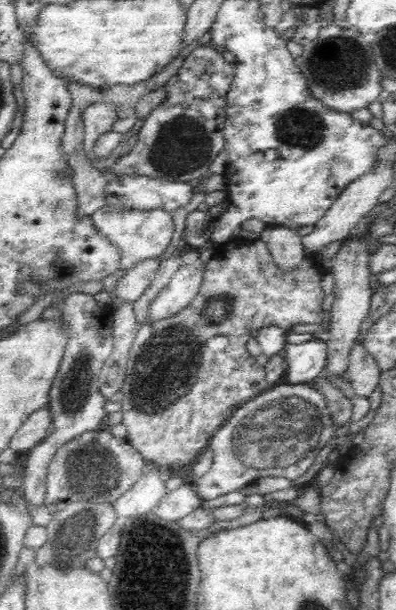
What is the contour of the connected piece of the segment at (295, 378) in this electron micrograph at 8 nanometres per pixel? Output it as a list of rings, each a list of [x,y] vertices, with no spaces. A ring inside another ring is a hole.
[[[323,336],[311,338],[296,345],[285,345],[284,358],[288,371],[289,384],[310,383],[321,373],[327,361],[326,341]]]

